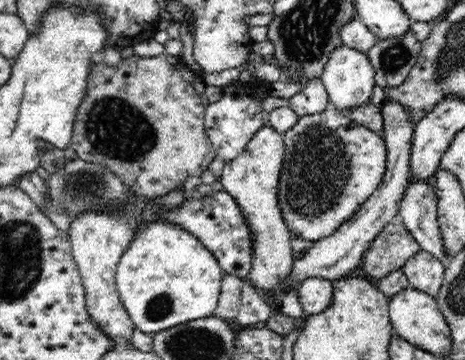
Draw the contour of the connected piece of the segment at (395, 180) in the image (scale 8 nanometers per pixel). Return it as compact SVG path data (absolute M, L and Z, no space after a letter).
M394 103L384 104L382 107L383 130L381 136L384 138L387 149L387 161L385 175L380 186L372 195L360 206L354 215L347 219L332 235L314 241L301 251L286 275L286 283L276 287L272 293L276 301L281 301L290 291L298 287L301 281L308 278L340 279L348 275L356 265L360 265L363 255L368 249L372 240L382 228L396 217L400 207L402 193L407 188L410 170L410 151L414 126L412 126L409 111Z

